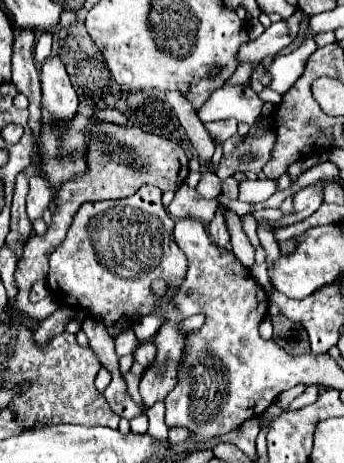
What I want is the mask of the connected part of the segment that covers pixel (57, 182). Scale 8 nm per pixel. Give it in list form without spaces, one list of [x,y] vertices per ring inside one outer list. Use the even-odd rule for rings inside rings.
[[[95,109],[91,115],[75,113],[75,119],[71,119],[71,123],[67,123],[67,127],[63,127],[63,139],[55,139],[55,123],[51,123],[49,119],[43,119],[43,135],[39,135],[39,171],[43,171],[43,175],[47,175],[47,181],[55,189],[59,189],[71,177],[83,175],[87,171],[87,159],[85,159],[87,131],[95,123],[115,123],[115,125],[125,127],[127,117],[115,109]]]

